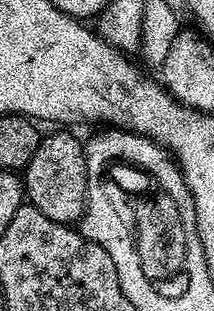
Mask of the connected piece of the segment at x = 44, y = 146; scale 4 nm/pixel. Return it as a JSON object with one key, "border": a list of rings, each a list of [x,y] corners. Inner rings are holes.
{"border":[[[56,128],[53,134],[45,133],[41,137],[38,148],[34,152],[34,156],[30,156],[28,165],[22,171],[23,189],[27,201],[34,208],[38,208],[38,212],[42,212],[42,216],[50,216],[50,220],[62,222],[65,224],[79,223],[80,219],[86,213],[84,202],[89,201],[88,197],[88,182],[90,179],[90,164],[84,158],[85,143],[79,142],[74,135],[71,134],[71,129]]]}

